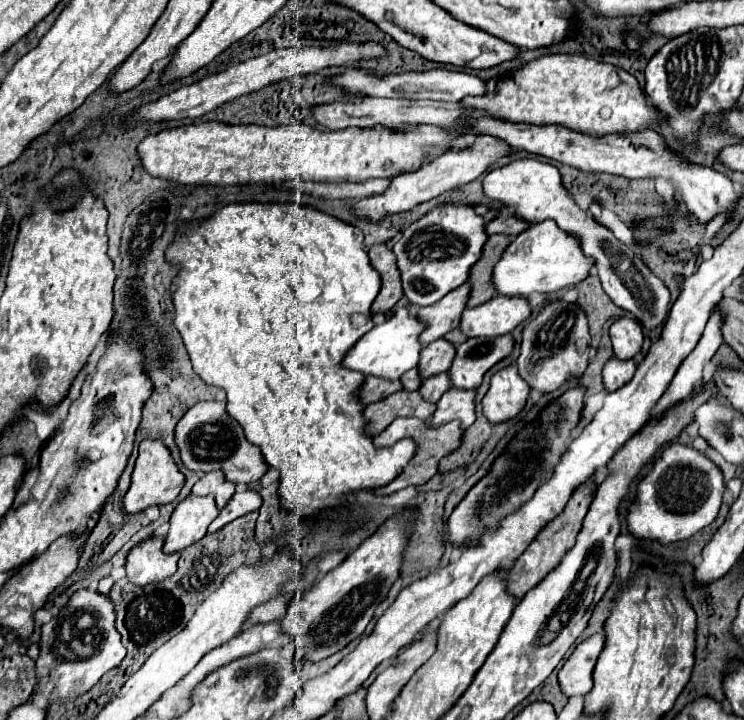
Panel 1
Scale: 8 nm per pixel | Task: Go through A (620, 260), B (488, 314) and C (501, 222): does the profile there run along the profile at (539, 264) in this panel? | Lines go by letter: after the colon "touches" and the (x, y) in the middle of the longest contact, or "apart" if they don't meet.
A: touches (566, 233)
B: touches (511, 295)
C: touches (520, 232)

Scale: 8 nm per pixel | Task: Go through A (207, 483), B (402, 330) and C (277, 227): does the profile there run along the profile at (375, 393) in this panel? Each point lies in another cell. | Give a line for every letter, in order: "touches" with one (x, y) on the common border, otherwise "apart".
A: apart
B: touches (382, 378)
C: touches (357, 392)

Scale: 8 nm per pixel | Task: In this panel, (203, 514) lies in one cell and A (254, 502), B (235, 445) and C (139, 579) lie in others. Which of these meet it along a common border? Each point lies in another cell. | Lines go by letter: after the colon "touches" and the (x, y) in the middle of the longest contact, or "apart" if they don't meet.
A: touches (211, 521)
B: apart
C: touches (166, 552)

